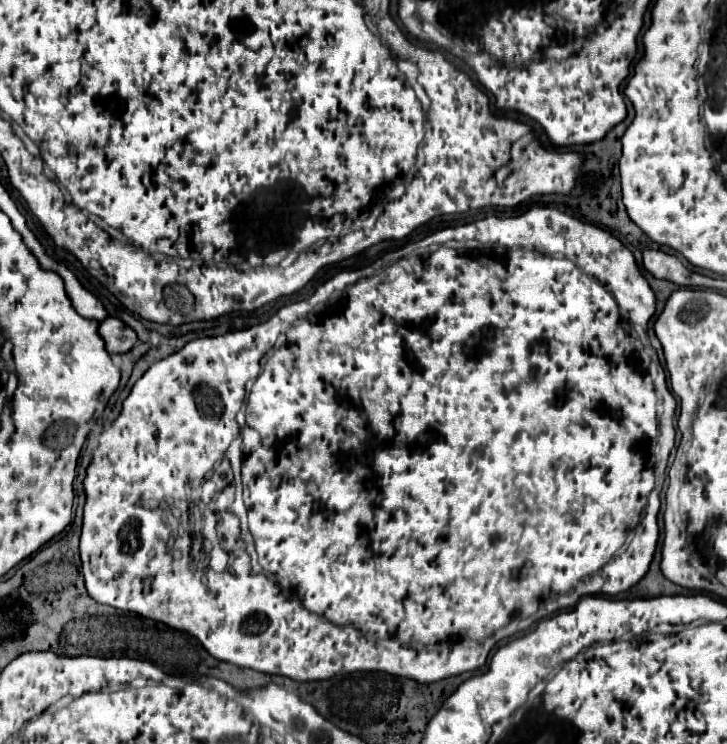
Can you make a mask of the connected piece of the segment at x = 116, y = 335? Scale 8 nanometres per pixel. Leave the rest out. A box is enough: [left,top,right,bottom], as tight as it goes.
[98,316,138,354]

